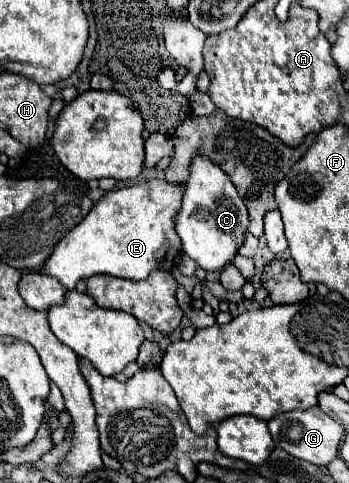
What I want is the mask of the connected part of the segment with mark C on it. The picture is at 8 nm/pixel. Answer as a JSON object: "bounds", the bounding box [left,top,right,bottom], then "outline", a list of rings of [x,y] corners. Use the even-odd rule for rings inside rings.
{"bounds":[175,155,249,271],"outline":[[[197,155],[193,159],[191,175],[185,181],[183,207],[175,219],[175,227],[183,241],[183,253],[187,253],[205,271],[221,271],[223,267],[231,265],[239,253],[239,247],[243,245],[245,235],[249,233],[245,203],[229,177],[207,157]]]}

